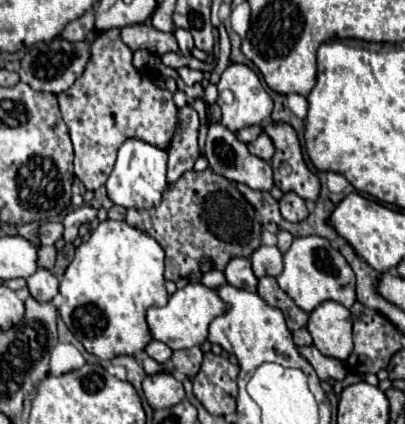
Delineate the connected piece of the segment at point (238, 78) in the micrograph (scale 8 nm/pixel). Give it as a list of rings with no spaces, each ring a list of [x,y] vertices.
[[[230,63],[228,69],[220,75],[218,91],[230,89],[236,95],[232,105],[222,107],[222,125],[230,131],[240,131],[248,125],[262,125],[270,119],[272,99],[260,85],[258,75],[242,63]]]

